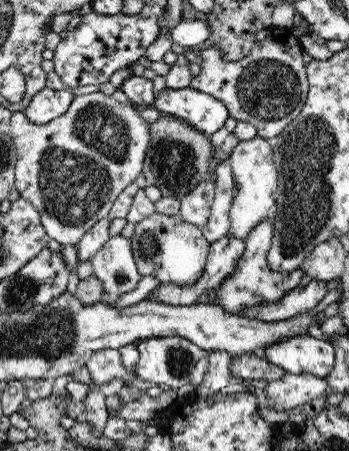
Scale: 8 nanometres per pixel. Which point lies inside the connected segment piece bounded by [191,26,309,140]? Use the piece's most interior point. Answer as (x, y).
(268, 88)

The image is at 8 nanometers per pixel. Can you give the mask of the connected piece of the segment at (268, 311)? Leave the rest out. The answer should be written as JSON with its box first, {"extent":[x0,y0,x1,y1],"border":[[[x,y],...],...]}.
{"extent":[238,279,326,322],"border":[[[312,279],[308,284],[294,286],[292,290],[284,292],[280,300],[262,300],[254,306],[246,306],[238,310],[240,317],[264,322],[278,322],[297,317],[299,314],[311,311],[320,304],[326,294],[326,281]]]}

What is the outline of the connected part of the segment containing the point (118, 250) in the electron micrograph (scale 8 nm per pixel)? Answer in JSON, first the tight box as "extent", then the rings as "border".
{"extent":[90,235,142,299],"border":[[[121,235],[108,238],[90,261],[93,274],[103,282],[112,299],[134,290],[142,278],[132,259],[130,239]]]}

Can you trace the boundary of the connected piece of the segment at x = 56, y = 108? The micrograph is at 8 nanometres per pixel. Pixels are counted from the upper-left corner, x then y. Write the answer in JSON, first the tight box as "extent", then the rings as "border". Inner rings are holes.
{"extent":[23,88,75,124],"border":[[[44,88],[40,90],[24,108],[23,114],[31,124],[48,124],[54,118],[61,116],[70,107],[75,96],[69,88],[62,90],[51,90]]]}

